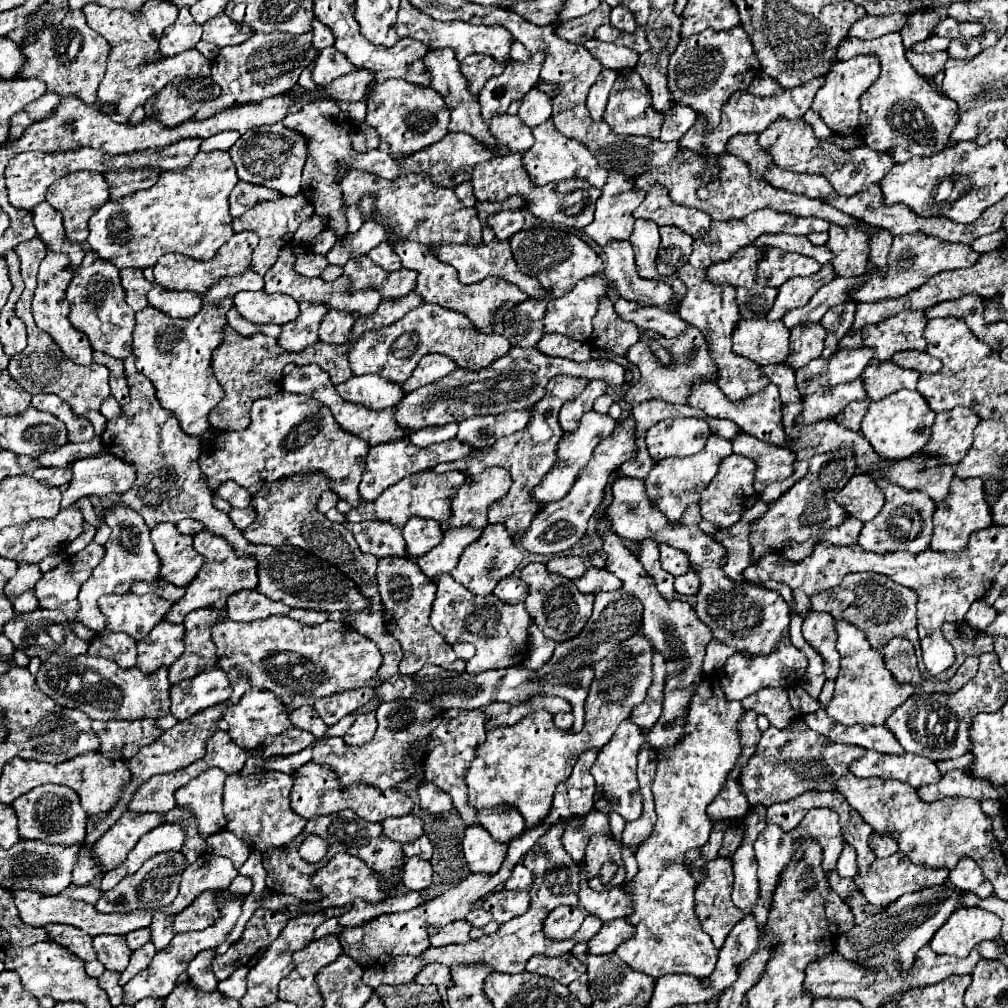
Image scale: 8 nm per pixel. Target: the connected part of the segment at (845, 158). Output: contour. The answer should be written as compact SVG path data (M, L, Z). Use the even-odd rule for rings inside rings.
M803 119L775 121L769 129L765 129L759 135L759 145L763 149L767 149L767 153L773 157L773 161L781 169L789 169L789 171L797 171L797 173L825 175L839 195L853 195L853 193L859 193L863 189L863 185L879 183L893 167L893 159L887 153L877 153L877 151L869 149L867 145L845 151L833 143L819 141L813 135L811 125L807 125Z

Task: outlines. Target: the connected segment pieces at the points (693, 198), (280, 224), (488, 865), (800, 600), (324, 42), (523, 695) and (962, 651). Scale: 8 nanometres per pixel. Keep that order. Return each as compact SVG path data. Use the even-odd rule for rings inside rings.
M679 149L677 157L667 165L667 167L671 167L671 169L651 169L649 173L643 173L641 177L637 177L637 181L635 181L637 191L647 193L653 185L659 183L659 185L663 185L663 187L669 189L669 195L671 195L671 199L673 199L675 203L685 205L685 207L695 207L695 209L699 209L699 211L705 211L711 219L717 219L717 221L743 219L745 215L749 215L749 213L753 213L753 211L771 207L771 209L775 209L775 211L787 211L787 213L793 213L793 215L799 215L799 217L821 217L821 219L827 219L827 221L837 223L837 225L859 225L861 229L867 229L867 231L871 233L871 245L869 245L869 247L871 247L871 253L869 253L869 261L873 261L873 263L877 265L877 269L879 269L881 273L885 273L885 261L887 261L887 255L889 255L889 249L891 249L891 241L893 241L893 235L891 235L889 231L877 229L877 227L869 227L869 225L865 225L865 223L861 223L861 221L857 221L857 219L853 219L853 217L841 213L839 209L833 209L831 205L823 203L821 199L809 199L809 197L805 197L805 195L795 195L795 193L789 193L789 191L781 191L781 189L777 189L777 187L771 187L767 181L753 181L753 177L749 177L749 165L745 165L739 157L733 157L733 155L729 155L729 153L711 155L711 157L707 157L707 161L705 161L705 157L701 157L699 153L691 153L691 149ZM707 161L709 161L709 163L715 163L715 161L717 161L717 163L723 167L721 173L719 173L719 177L717 177L715 181L711 181L711 183L703 183L703 181L697 177L697 173L703 171L703 169L707 167Z
M299 193L297 197L279 197L275 201L263 201L259 205L255 205L253 209L249 209L243 217L233 219L233 229L235 233L239 231L253 231L259 235L259 245L253 251L253 265L251 269L255 269L255 273L265 275L269 271L269 267L273 267L273 261L277 261L279 251L291 243L293 233L297 231L297 227L313 215L313 205L307 201L307 197L303 193Z
M469 825L465 829L463 853L471 873L497 873L507 855L507 845L493 841L485 827Z
M801 589L793 591L793 610L799 617L805 619L805 615L811 611L811 603L809 603L809 595L801 593Z
M313 21L313 33L315 33L315 37L313 37L313 47L317 49L317 51L323 51L325 47L329 47L329 45L333 45L333 33L331 33L331 29L327 27L327 25L323 25L321 21Z
M623 589L617 591L601 591L595 595L595 611L591 619L587 621L585 629L555 647L553 657L541 667L537 673L529 673L525 667L509 667L509 669L499 669L499 671L483 671L479 675L469 675L469 673L453 673L437 665L425 665L417 675L393 675L389 681L383 681L375 693L381 697L379 703L383 701L393 701L393 699L419 699L419 701L429 701L435 707L441 709L481 709L489 703L495 701L509 701L509 703L523 703L531 697L531 693L547 693L547 695L557 695L565 701L571 703L575 723L573 731L577 733L583 727L583 701L587 697L589 685L593 681L593 651L599 645L615 645L619 641L625 641L631 637L637 627L641 627L641 613L643 605L633 597L631 593L625 593Z
M959 629L957 633L959 635L963 633L963 641L951 641L951 645L955 649L955 655L957 655L955 663L947 671L943 671L943 673L939 673L937 677L931 677L931 679L935 679L935 681L947 681L947 679L951 679L957 673L957 669L961 667L961 663L967 657L971 657L971 655L979 657L981 653L993 651L993 639L991 637L985 637L983 633L977 633L977 631L963 631L963 629Z

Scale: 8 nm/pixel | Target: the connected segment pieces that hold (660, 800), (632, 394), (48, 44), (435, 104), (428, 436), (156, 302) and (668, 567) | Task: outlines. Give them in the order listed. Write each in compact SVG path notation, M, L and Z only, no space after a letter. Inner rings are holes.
M705 675L689 703L683 739L673 745L673 749L663 749L659 753L653 781L657 823L649 839L637 847L635 857L639 861L639 873L625 889L633 899L635 913L629 915L627 921L635 925L635 935L615 951L631 969L653 979L671 973L711 975L715 969L719 951L693 913L695 881L685 869L683 859L685 851L701 847L709 839L709 827L713 825L709 825L705 809L723 789L741 753L737 735L741 715L741 701L729 701L719 679Z
M687 327L685 329L685 333L681 333L679 337L675 337L675 339L665 339L665 337L661 337L661 335L651 335L649 331L643 331L641 333L641 339L627 351L627 359L633 363L633 365L637 365L637 369L639 369L639 373L641 373L641 377L639 377L639 381L627 391L627 395L625 395L625 399L631 403L631 405L635 405L635 403L639 403L639 401L647 401L647 399L663 399L663 401L669 401L669 403L685 403L687 401L687 397L689 397L689 393L691 393L691 389L693 389L693 379L695 377L705 377L705 381L715 381L715 377L713 377L713 359L711 359L711 355L709 355L709 345L705 343L705 339L703 339L703 335L701 335L701 331L699 329L695 329L695 327ZM651 337L655 337L665 349L669 349L671 351L671 355L673 355L673 365L671 367L663 367L655 357L653 357L653 353L649 351L649 339Z
M69 11L55 29L41 29L37 41L21 45L21 53L25 55L25 63L19 69L19 77L41 79L47 85L47 91L59 93L61 97L77 95L89 105L97 101L97 87L105 75L109 45L99 33L89 29L83 11ZM63 29L69 29L67 37L59 37Z
M389 79L383 85L377 85L367 99L367 119L371 127L377 129L381 141L389 143L393 151L415 153L421 151L447 135L449 109L445 107L443 97L423 85L411 85L409 81Z
M449 423L449 425L443 425L443 427L437 427L437 429L421 429L417 433L411 433L409 435L409 441L415 445L415 447L427 447L427 445L433 445L433 443L443 443L443 441L449 441L457 435L457 425L455 423Z
M153 285L153 289L147 293L147 299L149 299L149 305L157 307L159 311L165 311L169 317L175 317L175 319L189 319L203 307L201 297L197 293L167 291L161 285Z
M659 545L661 549L661 565L665 571L669 571L671 575L685 575L689 571L689 561L687 555L681 553L679 549L673 549L669 545Z

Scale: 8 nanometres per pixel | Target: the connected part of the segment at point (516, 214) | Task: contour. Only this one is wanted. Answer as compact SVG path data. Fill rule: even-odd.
M507 209L501 213L493 213L493 217L487 219L487 227L495 233L495 239L511 239L517 231L523 229L525 217L521 209Z

